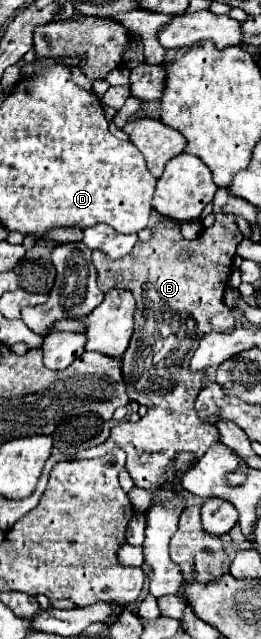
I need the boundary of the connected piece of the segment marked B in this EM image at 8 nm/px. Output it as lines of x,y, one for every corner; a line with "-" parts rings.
217,213
215,223
209,229
203,229
199,233
199,237
193,241
187,241
181,237
179,223
175,223
175,219
163,219
157,225
157,229
153,231
151,241
137,243
133,253
123,259
107,259
107,255
103,255
103,251
93,253
93,265
97,267
97,275
99,275
97,277
99,289
103,293
107,293
113,287
125,287
137,299
135,333
131,337
127,351
123,353
121,365
123,365
123,377
125,377
129,399
147,405
149,411
137,422
120,421
117,423
111,429
109,439
103,445
85,451
83,457
103,457
105,453
109,453
115,447
123,449
129,457
129,473
133,475
135,485
143,487
151,495
155,495
157,489
167,481
167,477
175,473
175,467
177,467
175,459
179,453
187,451
187,453
193,453
195,459
201,459
213,443
219,443
219,429
215,425
207,425
207,423
199,421
199,417
195,415
193,403
201,391
201,377
193,377
187,371
187,365
203,335
213,333
213,331
225,333
225,331
233,329
233,325
235,325
233,313
225,305
223,295
225,295
227,281
231,275
235,247
241,239
243,239
243,235
235,223
235,215

